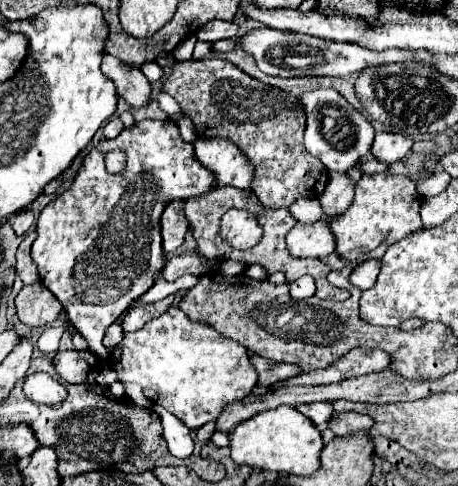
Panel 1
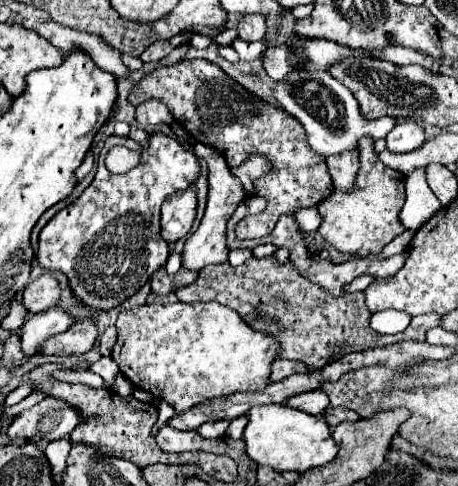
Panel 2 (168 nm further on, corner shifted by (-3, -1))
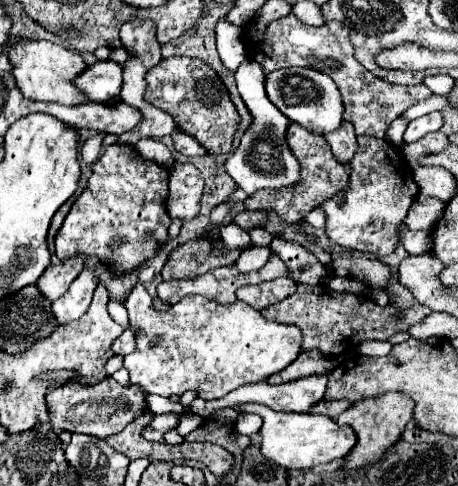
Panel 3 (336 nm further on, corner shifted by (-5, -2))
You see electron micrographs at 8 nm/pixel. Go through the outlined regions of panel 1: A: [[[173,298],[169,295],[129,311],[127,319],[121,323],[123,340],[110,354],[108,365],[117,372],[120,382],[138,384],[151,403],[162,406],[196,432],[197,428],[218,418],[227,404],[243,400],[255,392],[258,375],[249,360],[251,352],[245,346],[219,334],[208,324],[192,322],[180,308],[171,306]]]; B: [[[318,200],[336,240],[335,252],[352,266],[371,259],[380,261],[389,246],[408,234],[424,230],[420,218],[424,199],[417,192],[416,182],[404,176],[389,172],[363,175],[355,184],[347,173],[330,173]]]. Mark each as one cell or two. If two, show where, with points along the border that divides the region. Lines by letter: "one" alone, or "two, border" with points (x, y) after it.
A: two, border (171, 306), (147, 321), (139, 329), (124, 332)
B: two, border (356, 184), (353, 188), (353, 199), (348, 207), (342, 213), (328, 219)

